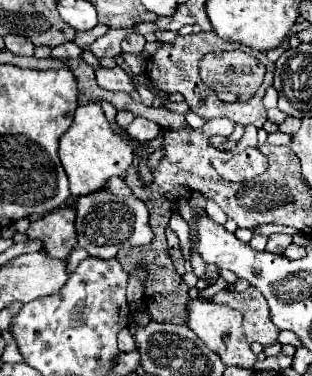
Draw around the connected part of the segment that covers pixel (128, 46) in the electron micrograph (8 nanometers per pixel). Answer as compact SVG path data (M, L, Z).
M129 35L129 37L121 43L121 47L123 47L123 53L141 55L141 51L143 51L143 47L145 47L145 37L141 37L141 35Z

